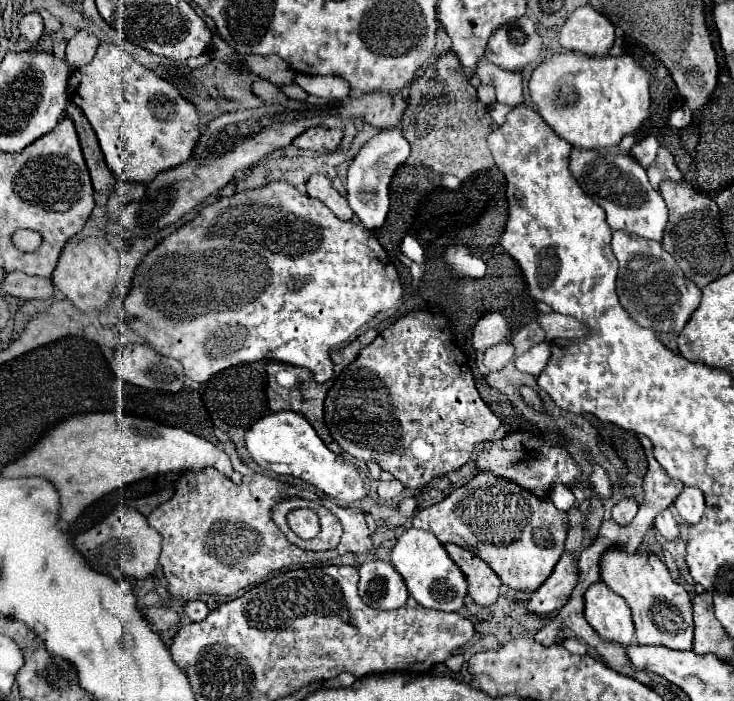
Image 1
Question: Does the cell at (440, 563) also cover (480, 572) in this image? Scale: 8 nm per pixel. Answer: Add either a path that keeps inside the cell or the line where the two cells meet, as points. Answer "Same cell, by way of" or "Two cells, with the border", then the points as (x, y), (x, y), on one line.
Two cells, with the border (444, 546), (450, 559), (464, 574), (468, 598)

